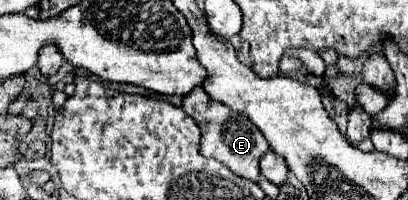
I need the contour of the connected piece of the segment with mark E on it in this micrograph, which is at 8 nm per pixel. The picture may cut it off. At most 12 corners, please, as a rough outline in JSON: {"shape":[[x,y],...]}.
{"shape":[[198,87],[182,109],[200,125],[200,155],[258,181],[264,135]]}

